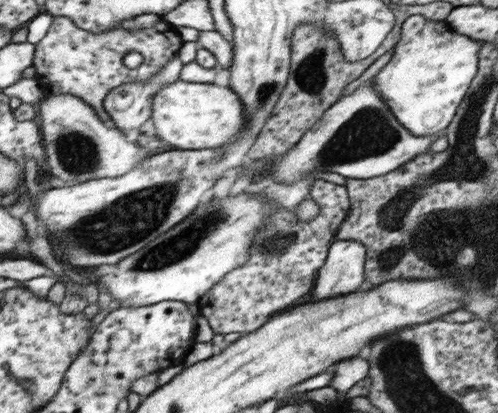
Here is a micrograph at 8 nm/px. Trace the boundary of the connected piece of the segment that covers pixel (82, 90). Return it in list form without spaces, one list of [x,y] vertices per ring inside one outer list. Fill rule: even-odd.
[[[55,17],[48,33],[35,45],[35,79],[44,93],[80,98],[94,108],[106,126],[116,127],[109,111],[105,109],[105,98],[118,86],[146,82],[152,78],[166,62],[178,54],[180,46],[182,40],[178,38],[176,28],[163,20],[151,28],[130,31],[116,27],[101,34],[93,34],[81,30],[68,18]],[[128,52],[137,52],[141,56],[136,68],[125,65],[124,57]]]

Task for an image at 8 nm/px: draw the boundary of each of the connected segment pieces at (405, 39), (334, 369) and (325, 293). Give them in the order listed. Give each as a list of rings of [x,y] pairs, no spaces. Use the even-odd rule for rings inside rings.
[[[416,14],[403,23],[400,41],[394,46],[395,52],[391,60],[370,80],[375,84],[380,97],[384,99],[394,117],[401,122],[419,140],[425,140],[453,122],[464,103],[465,95],[474,82],[476,68],[480,68],[480,51],[482,42],[472,40],[466,33],[454,32],[449,21],[431,22]]]
[[[362,354],[338,361],[326,369],[326,372],[334,374],[328,386],[332,386],[340,394],[346,394],[356,382],[369,376],[369,370],[370,363]]]
[[[354,240],[334,242],[322,266],[321,276],[318,277],[311,302],[334,299],[356,292],[364,282],[366,262],[366,246]]]

